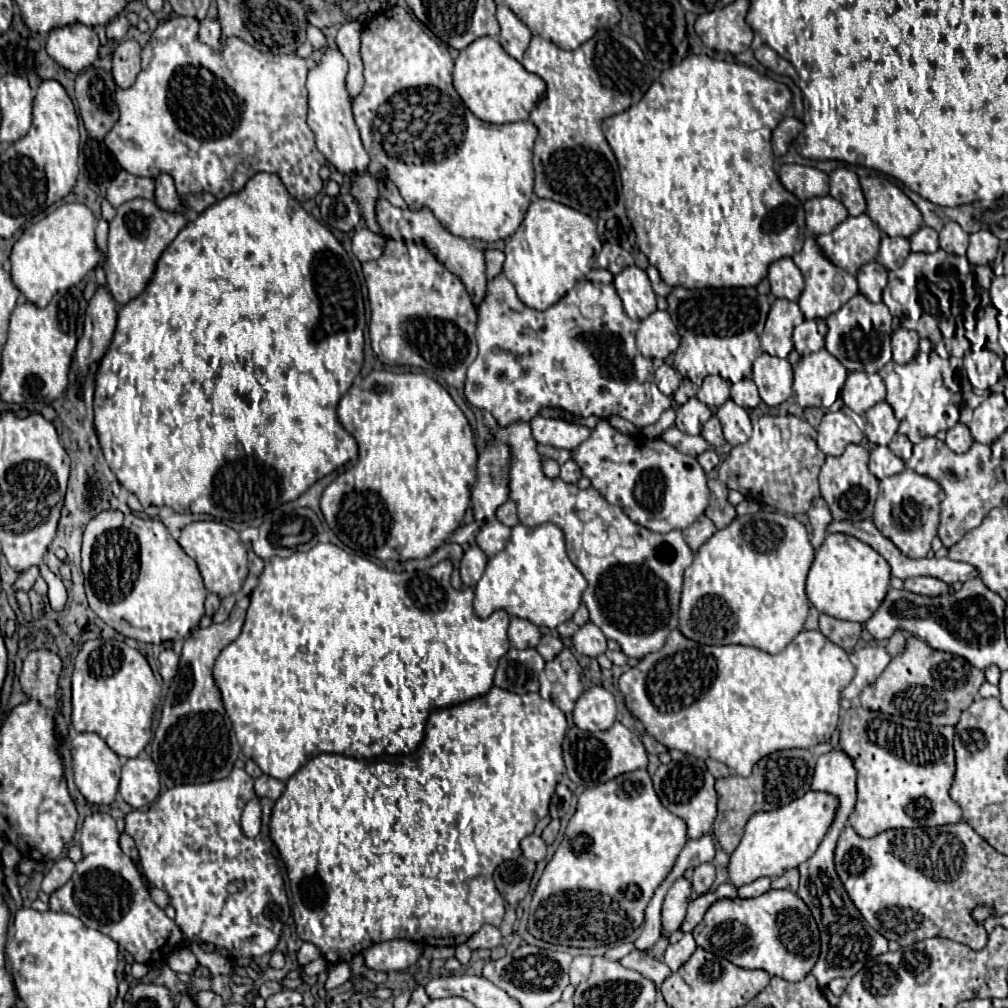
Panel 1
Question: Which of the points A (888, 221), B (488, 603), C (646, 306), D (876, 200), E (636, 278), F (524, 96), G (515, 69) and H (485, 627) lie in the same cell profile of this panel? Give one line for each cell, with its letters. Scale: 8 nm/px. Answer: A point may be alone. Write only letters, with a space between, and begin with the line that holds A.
A D
B
C E
F G
H

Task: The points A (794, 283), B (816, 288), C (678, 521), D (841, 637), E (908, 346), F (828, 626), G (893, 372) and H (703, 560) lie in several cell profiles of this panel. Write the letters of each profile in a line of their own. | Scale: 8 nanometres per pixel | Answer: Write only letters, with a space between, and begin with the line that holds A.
A
B
C
D F
E
G
H

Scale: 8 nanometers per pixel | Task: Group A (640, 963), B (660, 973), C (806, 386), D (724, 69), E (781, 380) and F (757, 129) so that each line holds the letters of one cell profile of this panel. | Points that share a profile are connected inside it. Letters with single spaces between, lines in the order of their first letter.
A B
C
D F
E

